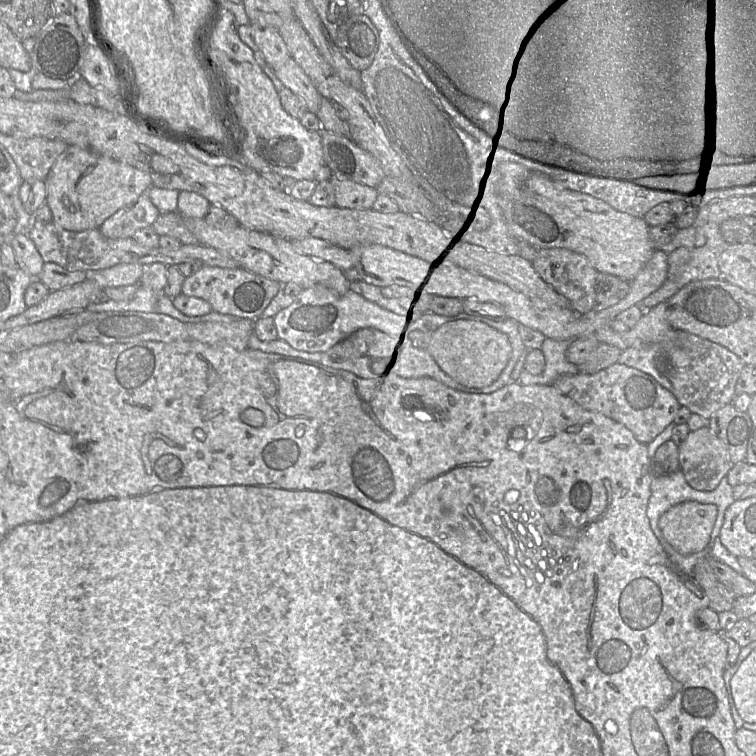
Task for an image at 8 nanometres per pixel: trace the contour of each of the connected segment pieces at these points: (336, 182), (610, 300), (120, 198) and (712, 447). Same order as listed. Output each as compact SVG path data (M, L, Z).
M331 176L335 192L335 206L347 209L369 209L378 192L375 188L351 180L340 180Z
M598 273L595 282L596 300L593 312L618 304L631 289L631 281L607 273Z
M76 145L68 146L58 156L45 182L45 203L52 212L52 222L62 229L74 232L99 228L108 217L135 202L153 186L147 172Z
M709 425L690 431L684 442L679 445L679 464L688 484L699 491L715 490L734 465L725 444Z

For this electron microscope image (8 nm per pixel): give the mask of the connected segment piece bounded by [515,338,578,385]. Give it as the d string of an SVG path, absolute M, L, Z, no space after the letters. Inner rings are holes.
M546 338L541 351L545 357L545 368L539 375L532 375L526 369L517 381L522 385L552 385L562 375L575 375L578 367L566 358L566 352L572 340Z

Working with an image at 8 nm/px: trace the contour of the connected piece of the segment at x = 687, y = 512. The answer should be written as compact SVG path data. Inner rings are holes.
M686 501L672 506L658 521L664 539L683 556L704 550L717 518L714 504Z

